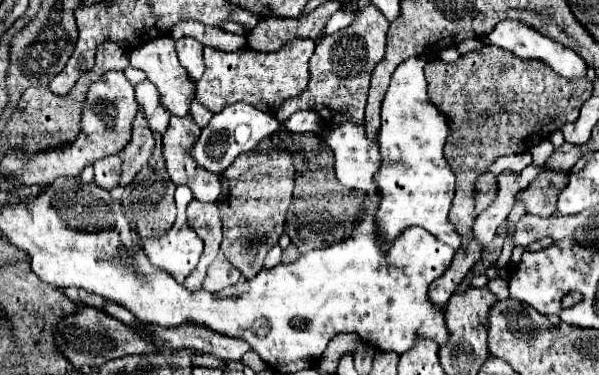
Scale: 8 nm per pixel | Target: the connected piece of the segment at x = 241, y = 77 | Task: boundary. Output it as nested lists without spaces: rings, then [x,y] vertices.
[[[291,39],[291,45],[273,53],[251,51],[249,47],[225,53],[213,47],[205,47],[205,73],[197,83],[197,99],[213,113],[221,113],[233,103],[249,103],[263,113],[275,115],[283,101],[299,97],[307,89],[309,81],[309,57],[313,55],[313,39]]]

